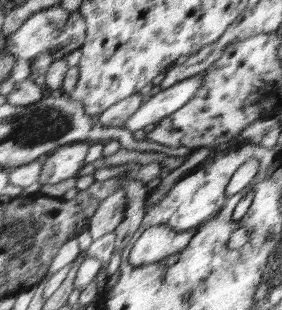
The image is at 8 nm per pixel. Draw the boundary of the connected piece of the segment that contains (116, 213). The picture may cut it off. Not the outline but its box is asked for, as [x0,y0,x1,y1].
[89,188,126,241]

